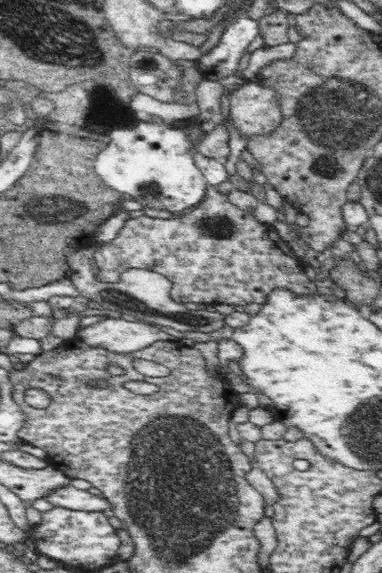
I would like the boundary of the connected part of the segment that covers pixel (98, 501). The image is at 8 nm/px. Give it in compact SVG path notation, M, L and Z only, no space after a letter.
M71 485L54 489L42 498L46 498L51 505L64 509L86 512L103 512L104 509L112 509L110 502L103 496L93 495L88 490L77 489Z

